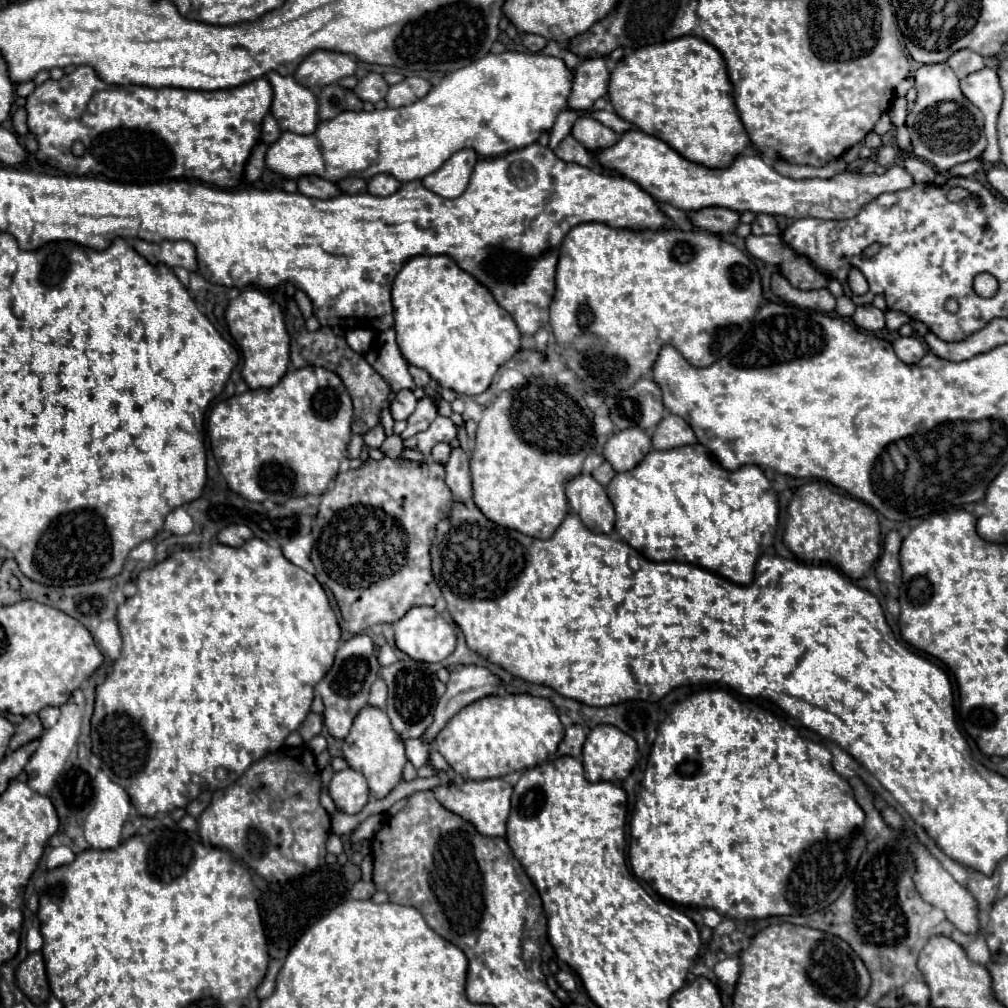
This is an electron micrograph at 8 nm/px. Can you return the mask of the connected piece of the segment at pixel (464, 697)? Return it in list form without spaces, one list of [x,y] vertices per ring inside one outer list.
[[[461,665],[455,669],[459,669],[459,671],[451,671],[449,681],[447,681],[447,691],[437,703],[435,721],[423,735],[423,739],[427,739],[427,741],[433,741],[437,737],[437,733],[445,727],[445,723],[465,705],[469,705],[477,699],[483,699],[487,695],[497,695],[497,691],[499,691],[501,681],[487,667]]]

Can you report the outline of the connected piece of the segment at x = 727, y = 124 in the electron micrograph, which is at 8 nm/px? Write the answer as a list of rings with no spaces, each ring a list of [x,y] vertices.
[[[685,35],[673,41],[645,45],[623,57],[611,71],[609,101],[621,119],[633,123],[647,135],[667,141],[667,145],[671,145],[677,153],[699,165],[727,167],[749,145],[747,131],[733,101],[733,85],[729,81],[723,55],[701,37]]]

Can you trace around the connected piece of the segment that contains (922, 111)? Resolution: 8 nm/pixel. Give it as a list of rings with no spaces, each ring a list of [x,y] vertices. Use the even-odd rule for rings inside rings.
[[[947,63],[919,67],[915,73],[915,87],[917,101],[907,115],[915,157],[929,161],[939,173],[947,173],[951,167],[971,161],[985,151],[987,137],[983,131],[983,113],[963,97],[959,79]]]

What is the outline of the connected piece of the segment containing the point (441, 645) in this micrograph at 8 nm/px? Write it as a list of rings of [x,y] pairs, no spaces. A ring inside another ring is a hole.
[[[415,607],[395,623],[395,645],[415,661],[443,661],[455,651],[455,631],[433,607]]]

